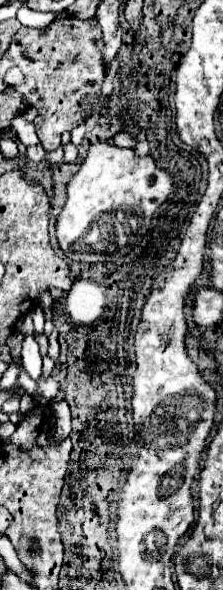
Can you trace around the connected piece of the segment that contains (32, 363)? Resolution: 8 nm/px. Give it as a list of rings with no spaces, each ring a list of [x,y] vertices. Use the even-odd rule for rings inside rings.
[[[28,335],[24,339],[22,363],[24,363],[24,369],[28,371],[28,375],[42,375],[42,355],[40,355],[38,343],[32,335]]]

